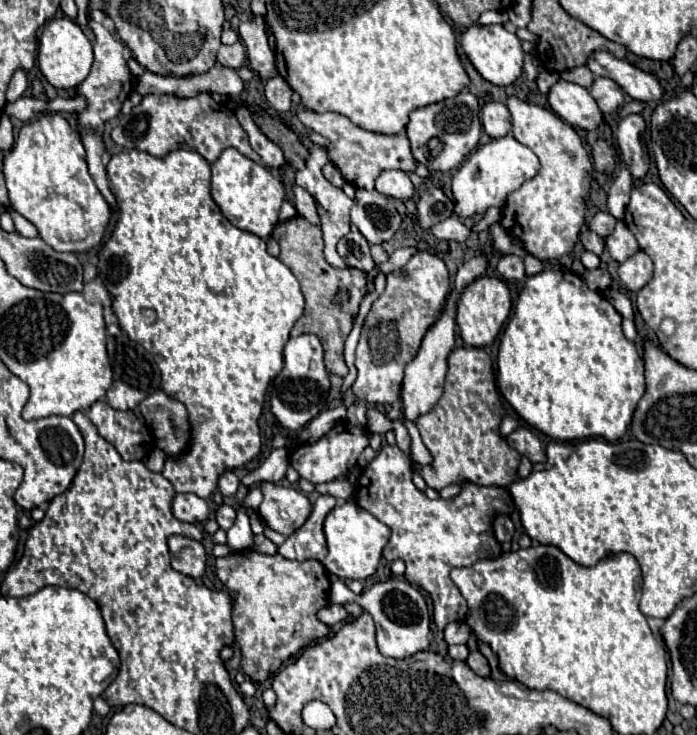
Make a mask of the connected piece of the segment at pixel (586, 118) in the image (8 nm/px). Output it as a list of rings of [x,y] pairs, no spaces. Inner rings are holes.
[[[558,80],[550,92],[548,102],[552,110],[580,130],[596,130],[602,124],[602,112],[590,92],[578,84]]]

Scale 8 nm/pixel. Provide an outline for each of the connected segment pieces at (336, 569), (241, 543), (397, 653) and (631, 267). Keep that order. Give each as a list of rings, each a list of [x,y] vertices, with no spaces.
[[[352,502],[338,504],[324,520],[324,536],[328,544],[328,554],[322,560],[326,570],[340,578],[350,580],[364,580],[378,570],[382,548],[390,540],[390,528],[374,518],[370,512],[360,508]]]
[[[244,508],[236,510],[236,521],[227,532],[227,544],[235,551],[253,548],[253,532],[250,526],[250,518]]]
[[[394,578],[374,584],[370,590],[358,596],[358,604],[376,622],[378,650],[390,658],[408,658],[430,646],[430,610],[422,592],[410,586],[404,578]]]
[[[638,250],[634,256],[620,264],[618,278],[630,292],[640,292],[640,288],[652,280],[652,260],[642,250]]]

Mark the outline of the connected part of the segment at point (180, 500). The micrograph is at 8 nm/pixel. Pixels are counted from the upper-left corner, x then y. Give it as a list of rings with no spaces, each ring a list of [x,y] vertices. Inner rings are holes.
[[[176,494],[174,504],[172,504],[174,516],[182,522],[204,522],[210,516],[210,506],[204,498],[196,496],[196,494]]]

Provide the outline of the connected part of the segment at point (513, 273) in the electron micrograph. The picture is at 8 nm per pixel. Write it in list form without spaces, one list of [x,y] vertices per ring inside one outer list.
[[[504,254],[504,256],[500,256],[496,270],[506,280],[522,280],[524,278],[524,260],[516,254]]]

